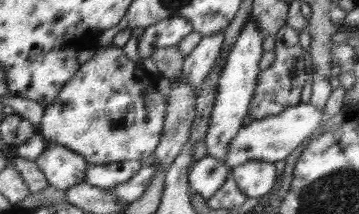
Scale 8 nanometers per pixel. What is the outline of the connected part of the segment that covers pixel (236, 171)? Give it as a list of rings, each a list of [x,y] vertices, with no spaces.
[[[248,161],[231,169],[230,174],[238,189],[250,198],[268,194],[276,182],[276,168],[272,162]]]

